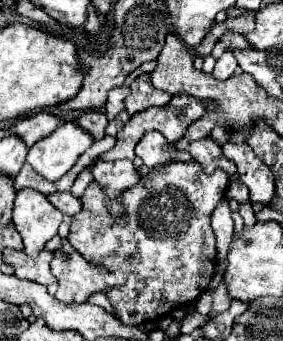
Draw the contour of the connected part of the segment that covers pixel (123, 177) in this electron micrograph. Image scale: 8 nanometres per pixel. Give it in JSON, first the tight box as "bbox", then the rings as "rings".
{"bbox":[90,159,140,217],"rings":[[[96,159],[94,165],[90,167],[90,171],[92,171],[94,179],[106,189],[108,197],[114,199],[114,201],[110,201],[110,213],[114,217],[120,217],[124,209],[116,201],[116,197],[124,189],[136,185],[138,179],[140,179],[140,175],[136,173],[132,161],[122,161],[122,159],[118,159],[118,161],[102,161],[102,159]]]}

